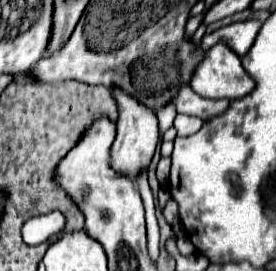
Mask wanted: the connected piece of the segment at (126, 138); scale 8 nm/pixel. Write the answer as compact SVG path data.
M112 86L110 94L118 104L118 122L116 122L118 124L118 134L116 134L116 140L112 144L112 152L110 152L112 168L130 176L130 178L136 178L138 170L150 164L150 158L152 158L154 148L158 144L158 138L160 138L158 118L156 118L154 108L144 106L134 96L126 94L120 86Z

